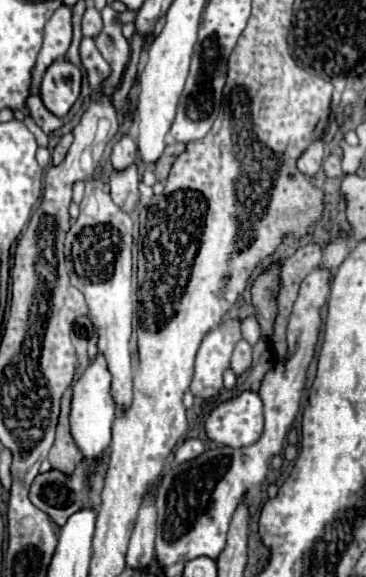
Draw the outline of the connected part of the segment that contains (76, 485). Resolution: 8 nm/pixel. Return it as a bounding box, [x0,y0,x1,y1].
[30,462,106,526]

